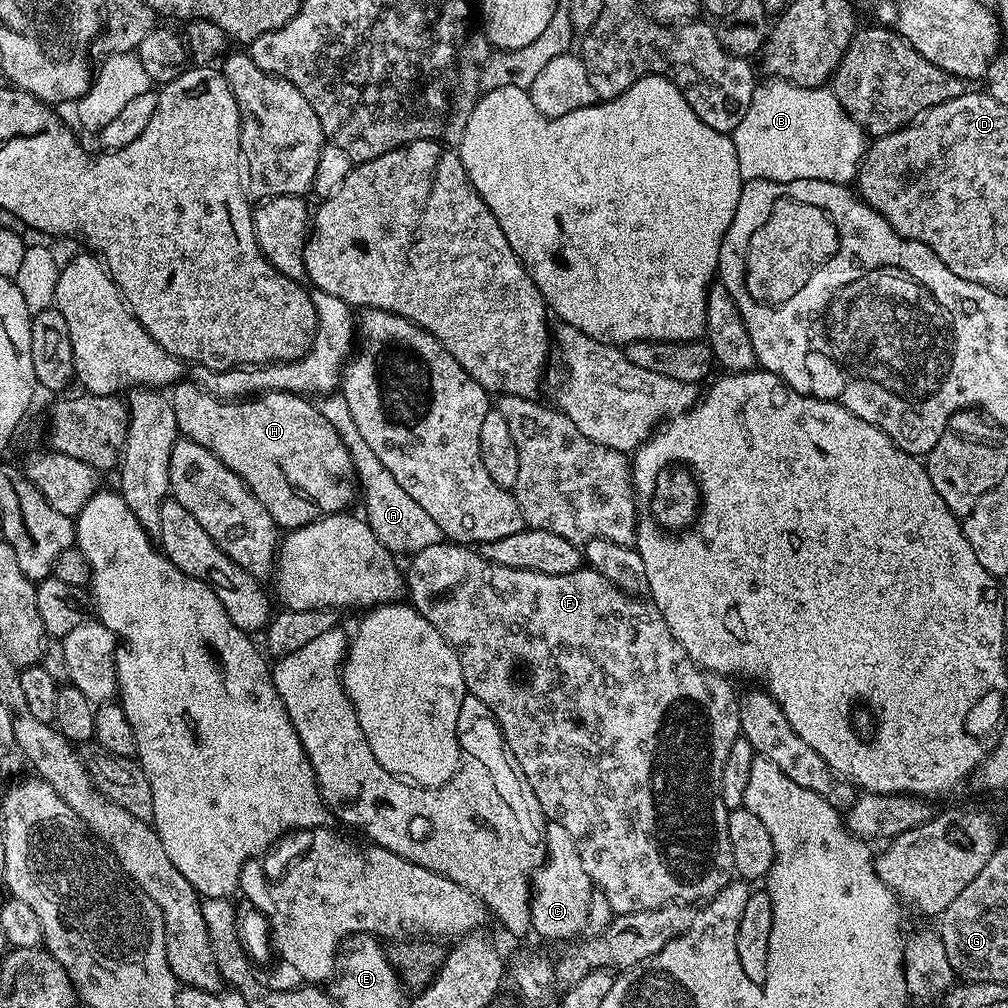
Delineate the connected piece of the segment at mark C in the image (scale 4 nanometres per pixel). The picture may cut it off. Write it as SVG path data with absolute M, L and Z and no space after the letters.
M549 823L544 830L546 855L540 869L534 877L534 891L532 893L532 932L545 936L548 940L568 940L581 931L585 931L588 923L588 911L592 901L594 887L590 874L586 874L586 866L582 866L582 858L576 849L576 840L566 830L566 826Z

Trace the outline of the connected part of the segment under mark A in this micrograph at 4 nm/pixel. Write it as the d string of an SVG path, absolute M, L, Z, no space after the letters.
M342 392L327 393L322 399L317 401L316 405L322 416L326 418L329 424L334 426L340 441L346 446L351 456L353 473L361 488L362 500L364 496L364 506L366 508L364 519L370 528L374 530L374 534L378 540L386 546L389 552L396 556L402 556L402 554L413 556L418 550L424 550L428 546L441 543L444 538L441 534L441 527L434 522L434 518L431 518L430 514L426 514L426 510L423 510L422 506L418 506L418 502L414 498L410 498L410 494L407 494L406 490L402 490L402 486L395 481L390 470L379 461L378 454L374 453L374 450L370 450L370 446L367 445L366 441L362 438L362 434L359 433L358 426L354 426L354 416L350 412L350 406L347 405L344 394Z

